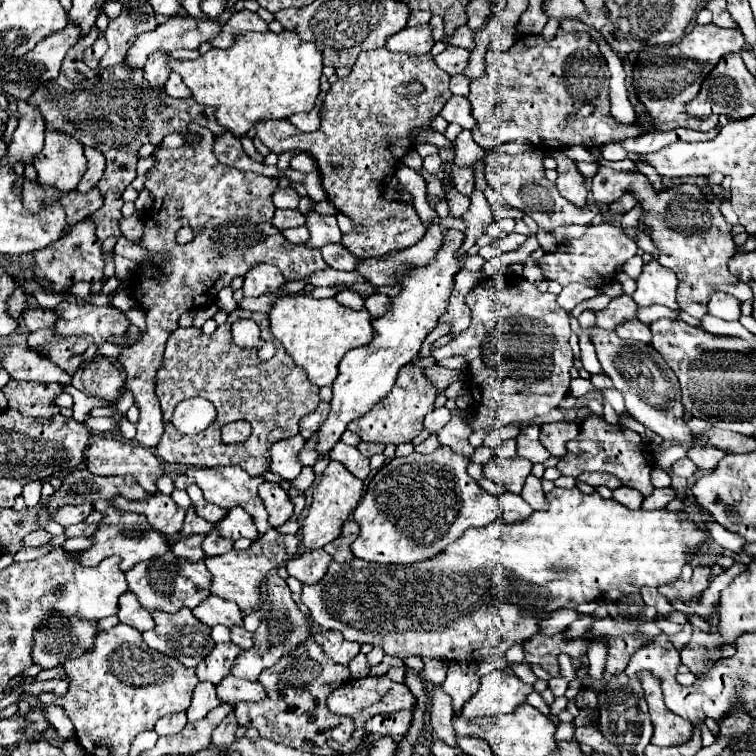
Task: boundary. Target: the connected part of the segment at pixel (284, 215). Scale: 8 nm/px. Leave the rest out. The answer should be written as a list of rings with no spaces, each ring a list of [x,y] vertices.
[[[276,209],[272,223],[282,231],[282,229],[304,225],[306,223],[306,217],[298,209]]]

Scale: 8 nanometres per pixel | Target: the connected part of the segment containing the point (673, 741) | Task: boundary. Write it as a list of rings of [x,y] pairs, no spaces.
[[[644,691],[650,707],[650,717],[654,725],[652,743],[658,747],[682,745],[692,739],[692,725],[686,719],[674,715],[662,699],[662,691]]]

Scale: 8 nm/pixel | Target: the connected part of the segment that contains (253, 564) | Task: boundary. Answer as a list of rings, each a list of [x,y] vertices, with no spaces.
[[[268,529],[258,539],[258,543],[250,545],[248,551],[232,549],[230,553],[206,559],[208,571],[212,573],[210,591],[212,591],[212,595],[218,595],[218,597],[222,597],[226,601],[234,601],[240,607],[240,611],[248,613],[260,601],[260,583],[262,583],[262,579],[272,569],[278,569],[284,561],[290,561],[296,553],[298,553],[298,537],[296,535],[282,535],[276,529]]]

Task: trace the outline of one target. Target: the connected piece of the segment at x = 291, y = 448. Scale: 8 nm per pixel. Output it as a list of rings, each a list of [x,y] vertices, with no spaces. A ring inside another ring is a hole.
[[[300,435],[274,443],[270,447],[270,457],[272,457],[270,471],[278,473],[284,479],[296,479],[302,471],[302,465],[298,461],[298,453],[304,447],[304,443],[306,441]]]

